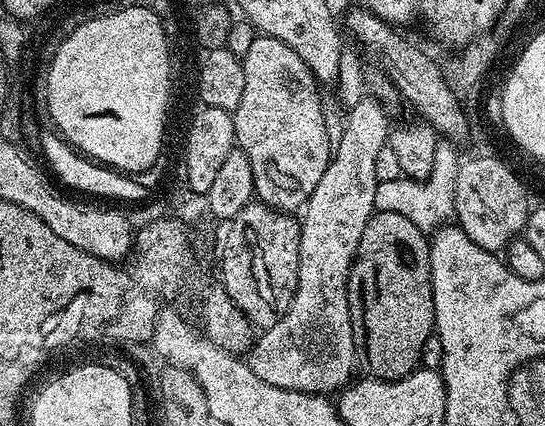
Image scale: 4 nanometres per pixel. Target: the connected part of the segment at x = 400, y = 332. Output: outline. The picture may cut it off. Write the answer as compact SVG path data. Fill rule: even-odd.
M392 211L374 212L365 223L365 231L361 231L361 243L355 252L355 261L351 265L351 274L347 276L347 306L351 316L351 326L353 327L353 343L355 344L355 359L360 370L369 377L375 377L378 381L396 381L402 377L407 377L410 373L416 372L420 368L419 360L421 351L425 347L425 339L433 336L435 327L435 312L433 311L433 287L431 286L431 246L426 232L420 230L416 223L405 216Z

